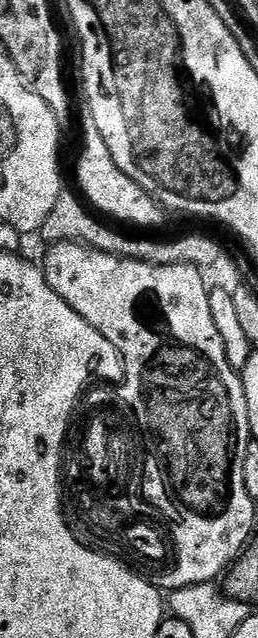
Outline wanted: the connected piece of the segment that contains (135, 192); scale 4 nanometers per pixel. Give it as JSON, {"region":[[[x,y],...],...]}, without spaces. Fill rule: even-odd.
{"region":[[[88,110],[82,111],[81,116],[81,153],[77,156],[77,184],[81,187],[80,195],[94,213],[110,221],[118,220],[113,221],[118,225],[161,228],[165,224],[166,209],[152,196],[148,196],[134,180],[129,180],[127,174],[119,170],[119,166],[115,166],[115,158],[111,158],[111,150],[107,150],[107,142],[103,142],[103,134],[99,134],[99,126],[95,126],[95,118]]]}

